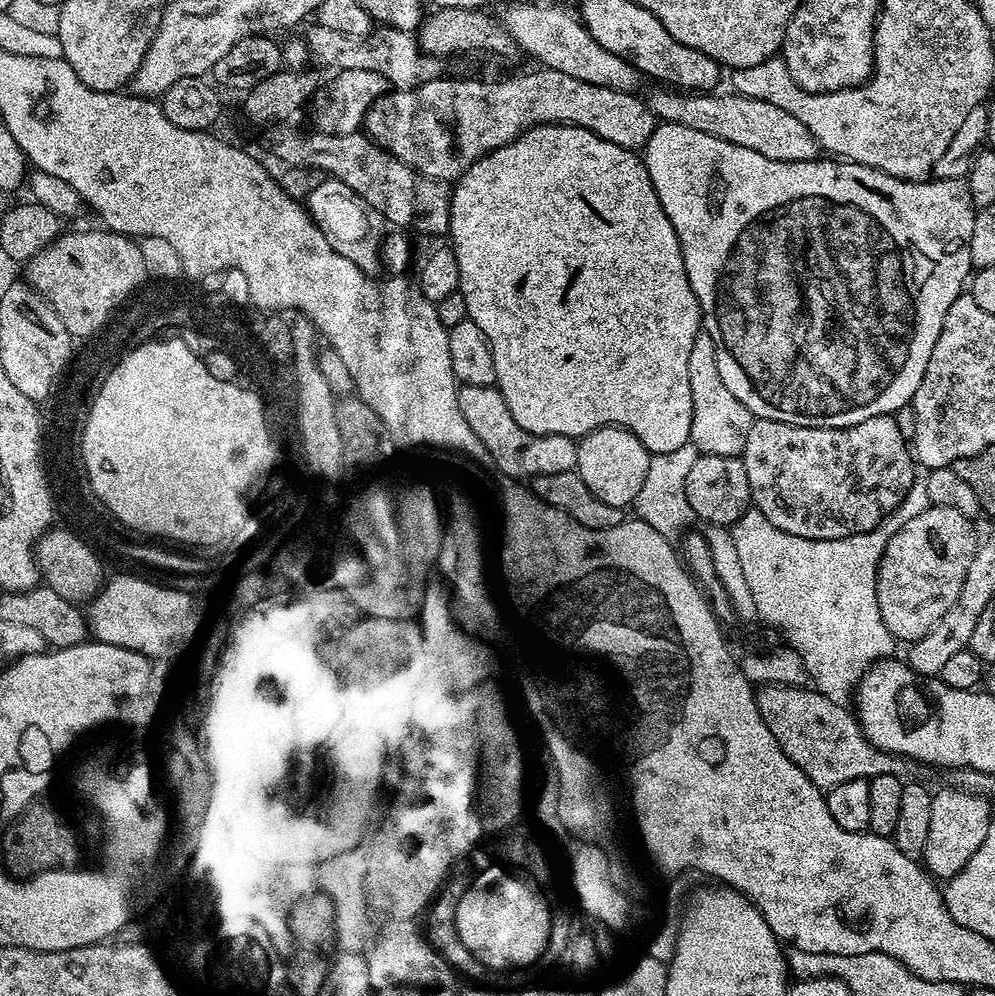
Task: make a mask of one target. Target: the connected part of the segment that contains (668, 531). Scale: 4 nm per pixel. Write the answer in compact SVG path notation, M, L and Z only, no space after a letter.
M691 442L683 444L677 450L668 451L666 454L654 454L650 470L647 471L646 482L639 491L634 505L635 515L652 529L658 530L667 540L679 541L691 527L689 525L691 520L695 519L695 512L686 496L686 479L699 455L699 448Z

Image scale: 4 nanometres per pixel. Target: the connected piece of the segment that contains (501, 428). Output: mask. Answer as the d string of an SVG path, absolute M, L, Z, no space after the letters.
M460 384L458 388L458 406L466 422L483 446L489 452L491 459L510 478L524 478L520 476L553 476L562 472L577 471L578 443L573 437L562 434L534 434L524 430L514 422L514 414L510 414L510 406L506 406L506 398L502 398L499 388L487 384L486 386L470 386Z

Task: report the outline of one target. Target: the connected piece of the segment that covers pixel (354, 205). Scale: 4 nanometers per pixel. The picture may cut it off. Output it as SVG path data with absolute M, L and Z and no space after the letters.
M327 178L307 198L306 207L322 230L326 242L330 242L330 246L334 246L342 258L350 258L354 266L366 273L376 274L381 271L381 247L386 237L386 221L378 214L378 210L374 210L374 206L370 206L370 202L366 202L366 198L358 198L358 194L354 194L346 182Z

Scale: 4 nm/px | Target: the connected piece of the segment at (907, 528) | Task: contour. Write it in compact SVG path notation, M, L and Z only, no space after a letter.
M929 506L922 514L918 514L918 516L912 518L910 522L906 522L906 524L890 538L889 544L881 556L880 568L877 570L877 598L878 607L882 614L882 621L886 624L886 629L888 629L897 641L902 642L902 640L908 640L907 642L915 642L920 640L944 617L946 610L950 610L950 606L954 606L954 602L962 590L962 582L966 578L966 570L970 570L970 562L974 558L978 547L978 535L976 536L972 525L974 525L973 521L960 514L956 509Z

